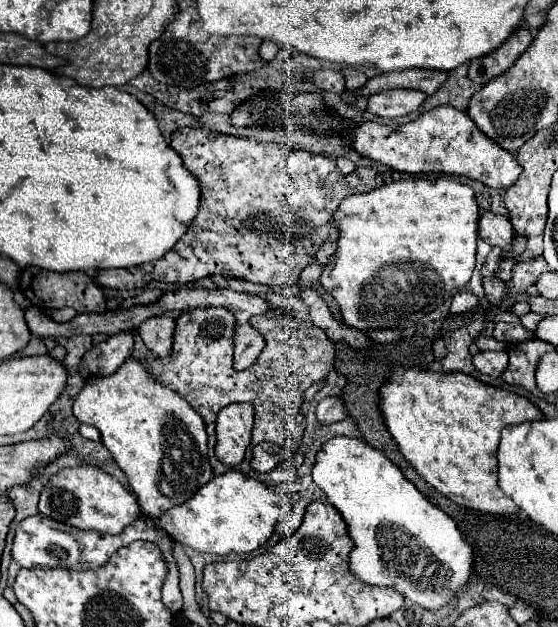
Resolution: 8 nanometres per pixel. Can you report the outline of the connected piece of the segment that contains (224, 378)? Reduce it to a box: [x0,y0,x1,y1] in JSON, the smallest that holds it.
[144,307,334,449]

